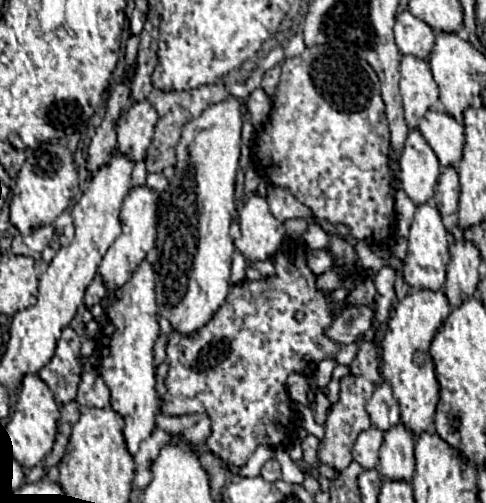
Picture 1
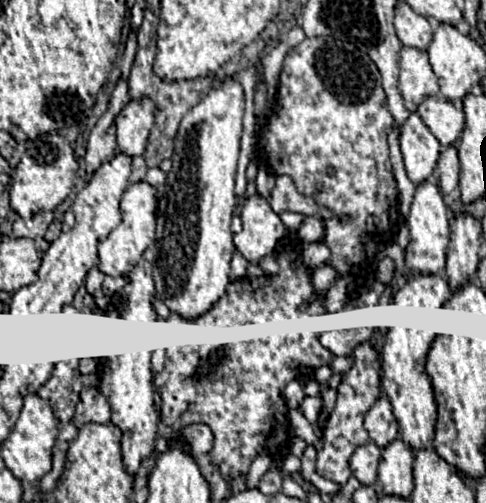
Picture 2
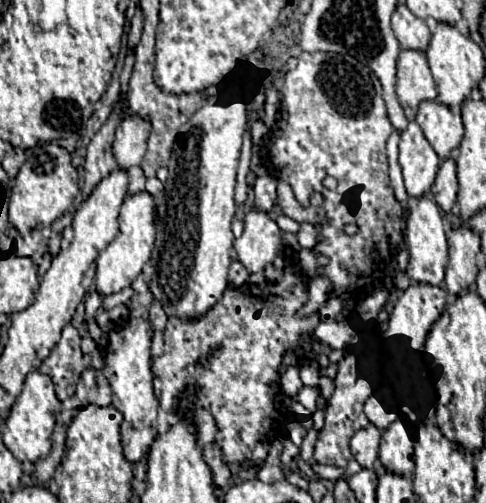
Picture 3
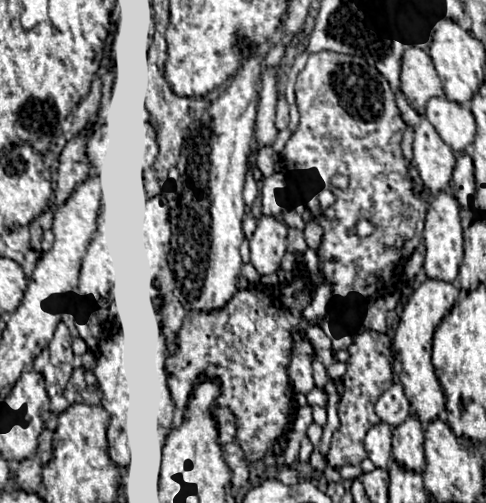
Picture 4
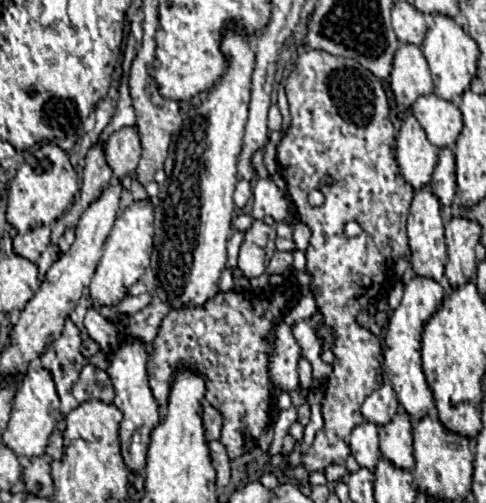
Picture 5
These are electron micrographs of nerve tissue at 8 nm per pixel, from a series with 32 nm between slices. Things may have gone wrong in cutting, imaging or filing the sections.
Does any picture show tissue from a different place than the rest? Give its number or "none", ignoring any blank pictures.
none

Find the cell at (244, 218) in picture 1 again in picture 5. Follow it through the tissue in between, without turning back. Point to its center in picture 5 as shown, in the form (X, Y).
(258, 249)

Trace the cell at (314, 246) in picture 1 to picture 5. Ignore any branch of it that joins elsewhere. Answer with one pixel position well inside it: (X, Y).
(301, 234)

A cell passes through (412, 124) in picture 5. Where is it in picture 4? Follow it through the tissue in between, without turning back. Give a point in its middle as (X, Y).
(434, 158)

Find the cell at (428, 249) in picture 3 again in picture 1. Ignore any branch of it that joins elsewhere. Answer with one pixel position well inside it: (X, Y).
(427, 267)

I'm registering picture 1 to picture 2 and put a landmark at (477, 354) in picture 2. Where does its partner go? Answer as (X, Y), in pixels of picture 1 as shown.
(478, 341)

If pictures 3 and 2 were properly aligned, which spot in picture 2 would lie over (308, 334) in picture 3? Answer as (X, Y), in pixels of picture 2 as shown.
(308, 341)

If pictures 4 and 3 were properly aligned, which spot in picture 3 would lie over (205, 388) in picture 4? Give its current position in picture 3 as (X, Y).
(187, 389)

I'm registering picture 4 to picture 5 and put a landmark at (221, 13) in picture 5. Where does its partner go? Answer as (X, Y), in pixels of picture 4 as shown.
(230, 13)

